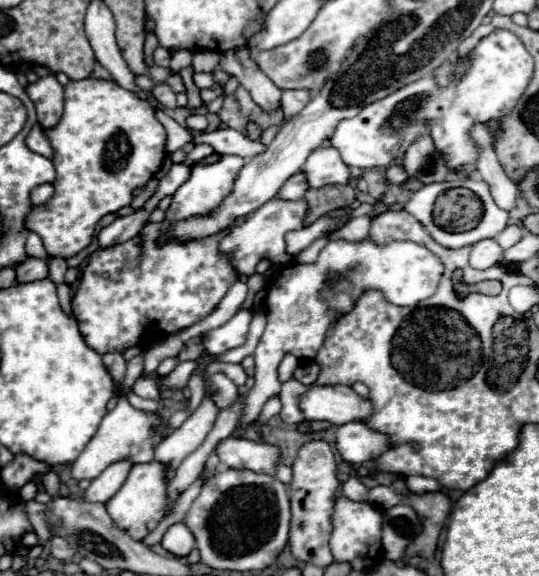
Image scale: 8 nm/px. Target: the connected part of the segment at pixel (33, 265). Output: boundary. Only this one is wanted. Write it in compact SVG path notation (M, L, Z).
M29 257L25 263L17 267L17 283L31 283L47 277L47 263L43 259Z

